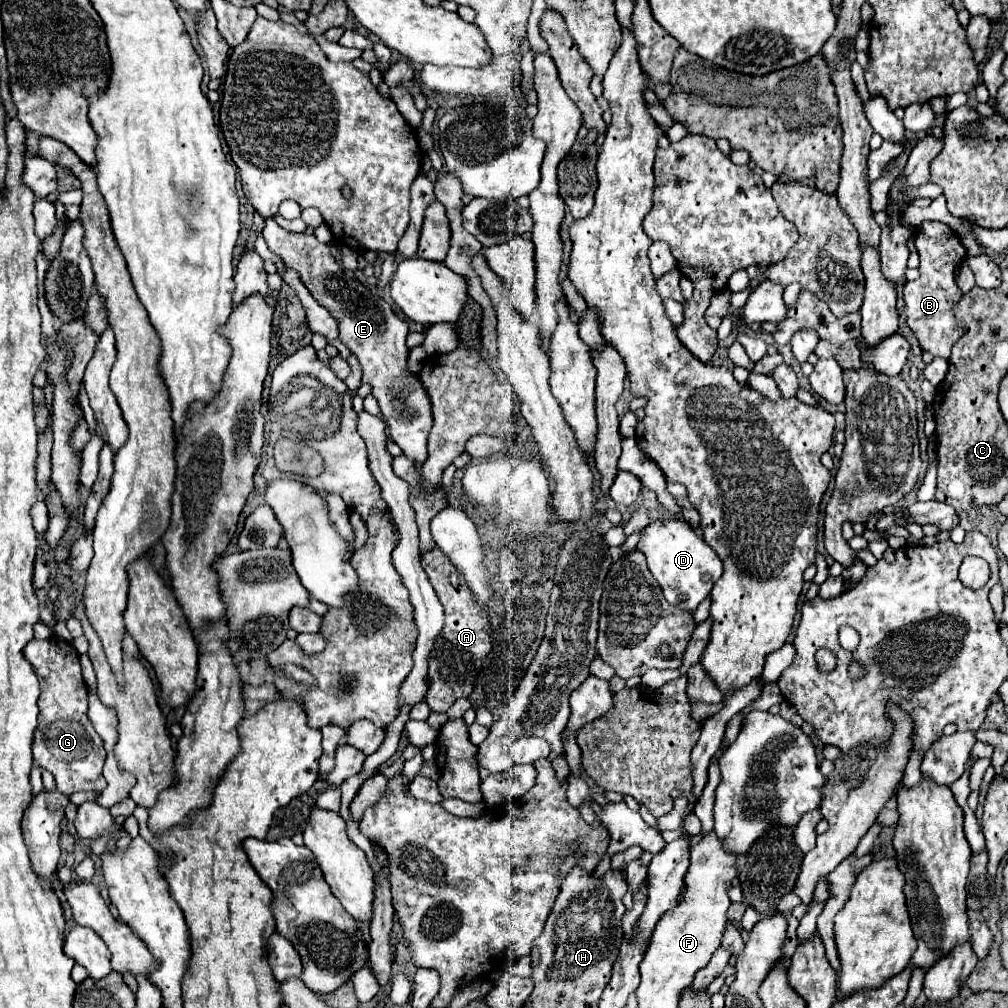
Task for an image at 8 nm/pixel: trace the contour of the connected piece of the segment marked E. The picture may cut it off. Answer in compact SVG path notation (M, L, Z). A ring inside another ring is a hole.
M267 217L263 237L269 249L279 255L289 269L299 273L299 279L305 283L315 301L337 319L339 339L351 349L351 353L357 355L363 369L363 381L373 387L379 409L387 419L391 439L401 447L405 457L415 463L423 463L427 459L427 435L433 425L433 415L419 377L407 371L407 323L393 313L387 301L379 299L371 293L371 289L359 283L353 273L341 269L331 255L331 247L319 243L315 235L291 233L283 229L275 217Z

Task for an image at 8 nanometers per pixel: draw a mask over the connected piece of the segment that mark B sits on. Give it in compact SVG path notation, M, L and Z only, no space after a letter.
M923 221L915 233L915 247L921 257L919 279L909 281L903 287L903 315L911 331L915 333L923 351L929 351L935 357L949 359L953 343L961 337L961 327L953 321L953 305L961 299L961 289L955 283L955 271L967 257L967 249L961 245L959 237L951 231L949 225L941 221Z

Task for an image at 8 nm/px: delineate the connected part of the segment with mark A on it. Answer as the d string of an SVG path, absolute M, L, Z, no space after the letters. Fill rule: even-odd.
M439 547L421 555L421 565L433 585L441 605L445 607L445 627L439 637L435 637L435 647L429 655L429 691L425 695L431 711L445 713L459 697L469 697L483 667L487 653L491 651L491 625L485 611L475 603L467 585L461 581L457 569L451 565L447 555Z

